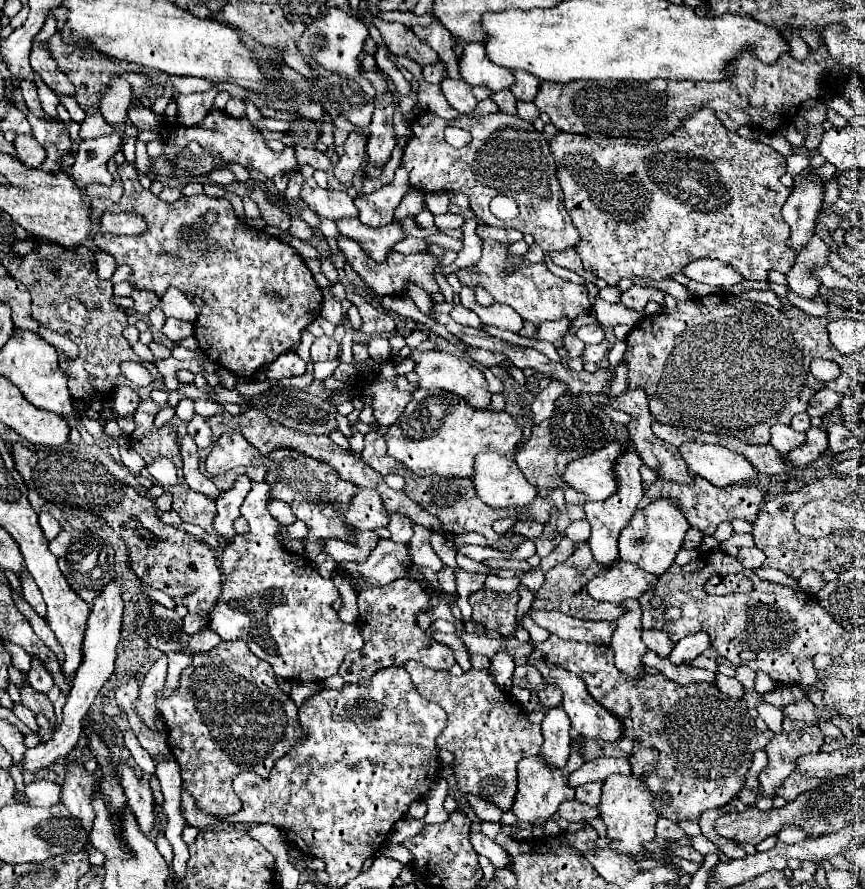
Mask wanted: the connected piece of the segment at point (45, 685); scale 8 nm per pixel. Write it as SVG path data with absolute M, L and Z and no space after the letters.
M37 658L31 660L31 668L27 673L29 684L33 684L41 692L49 692L53 687L53 678Z

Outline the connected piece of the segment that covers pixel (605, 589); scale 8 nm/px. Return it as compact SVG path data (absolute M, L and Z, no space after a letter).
M620 560L611 570L601 572L587 584L587 592L595 600L621 604L629 598L639 600L647 590L659 584L659 576L643 572L639 566Z

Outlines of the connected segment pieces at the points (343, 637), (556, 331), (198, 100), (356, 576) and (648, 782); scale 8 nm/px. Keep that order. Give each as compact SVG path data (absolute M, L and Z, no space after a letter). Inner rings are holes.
M255 482L241 506L241 516L249 522L251 530L249 534L241 536L239 540L233 540L229 546L223 548L223 556L221 556L221 568L225 574L223 592L219 596L215 614L211 616L209 628L215 630L223 640L243 638L253 654L257 654L259 658L263 658L273 666L275 676L289 680L303 680L303 682L325 680L337 674L345 654L355 652L363 646L363 638L357 626L349 626L341 622L337 612L333 610L331 604L339 598L339 590L335 588L335 584L329 578L323 578L315 570L309 558L291 556L287 550L279 546L277 532L281 524L277 522L277 518L269 514L267 510L269 500L271 500L271 486L267 486L267 482Z
M525 322L523 330L519 332L521 336L527 338L537 338L537 340L549 340L553 342L557 348L561 348L563 344L563 334L567 330L567 322L557 322L557 324L543 324L543 326L531 326L529 322Z
M209 90L209 92L197 92L197 94L181 94L177 98L177 124L187 128L187 126L195 126L195 122L199 124L213 108L213 98L217 96L217 90Z
M381 540L365 564L341 564L341 570L345 570L355 580L355 590L361 590L369 584L385 586L391 580L407 576L413 566L415 564L407 544Z
M551 634L545 642L535 642L533 648L541 650L545 654L547 662L553 662L569 672L575 672L587 686L589 694L601 702L601 705L610 712L615 712L623 718L625 734L619 742L597 742L595 739L574 740L576 746L585 752L585 760L599 758L599 756L621 756L629 758L631 762L631 774L645 782L645 786L655 796L655 808L661 816L671 820L697 820L701 812L709 808L721 808L727 802L731 802L741 788L745 786L745 772L749 770L749 764L753 762L753 752L763 750L767 742L775 736L771 730L761 732L755 726L755 720L749 716L749 708L745 700L733 700L727 698L715 684L701 682L701 684L677 684L663 674L655 674L643 678L643 682L631 682L629 678L623 678L619 670L613 664L613 650L611 648L599 648L595 644L583 644L583 642L567 642L559 636ZM661 792L669 792L673 802L669 806L661 804L657 798Z

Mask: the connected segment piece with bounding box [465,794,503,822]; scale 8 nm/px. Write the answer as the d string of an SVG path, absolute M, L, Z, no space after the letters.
M467 794L465 798L467 798L467 804L471 806L471 810L475 812L475 816L479 816L481 820L487 820L487 822L501 822L503 812L499 808L495 808L495 804L479 800L473 794Z

